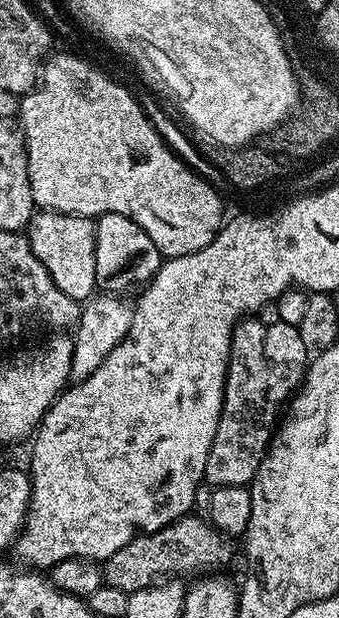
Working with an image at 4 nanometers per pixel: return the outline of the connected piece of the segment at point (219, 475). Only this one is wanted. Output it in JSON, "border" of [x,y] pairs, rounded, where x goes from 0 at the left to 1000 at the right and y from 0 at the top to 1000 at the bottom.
{"border":[[[729,513],[693,526],[681,576],[670,579],[670,615],[658,620],[652,672],[640,681],[640,701],[628,701],[628,720],[617,727],[617,746],[599,767],[602,777],[614,783],[622,780],[625,790],[664,785],[726,788],[746,780],[770,746],[788,738],[788,722],[799,717],[817,680],[841,654],[879,633],[912,592],[912,570],[888,552],[879,529],[820,519],[794,521],[761,513]]]}

